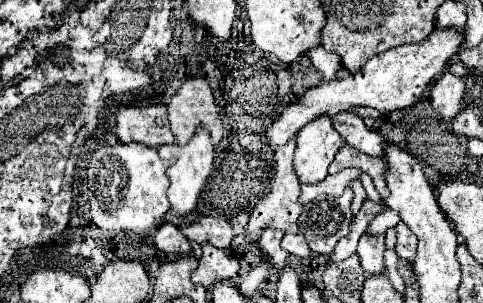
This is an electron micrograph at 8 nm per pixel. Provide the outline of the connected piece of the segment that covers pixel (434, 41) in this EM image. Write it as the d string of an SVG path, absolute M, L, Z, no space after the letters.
M437 28L423 42L401 44L393 50L383 52L381 56L367 60L365 66L357 74L351 74L349 78L321 82L309 88L297 102L285 106L281 116L267 128L271 150L277 150L279 146L287 144L305 124L309 124L311 120L323 114L333 118L339 112L361 108L361 106L371 106L377 108L379 112L393 112L415 104L425 92L425 88L433 82L433 78L445 70L451 56L459 52L463 42L465 42L465 30L457 32L455 28Z

